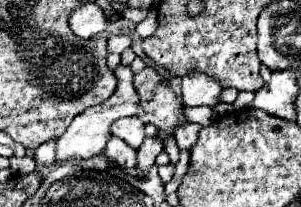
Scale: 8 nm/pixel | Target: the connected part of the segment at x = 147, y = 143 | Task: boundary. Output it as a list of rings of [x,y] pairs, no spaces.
[[[160,135],[154,137],[146,137],[144,143],[138,149],[138,169],[150,169],[156,161],[156,157],[162,153],[164,143]]]

